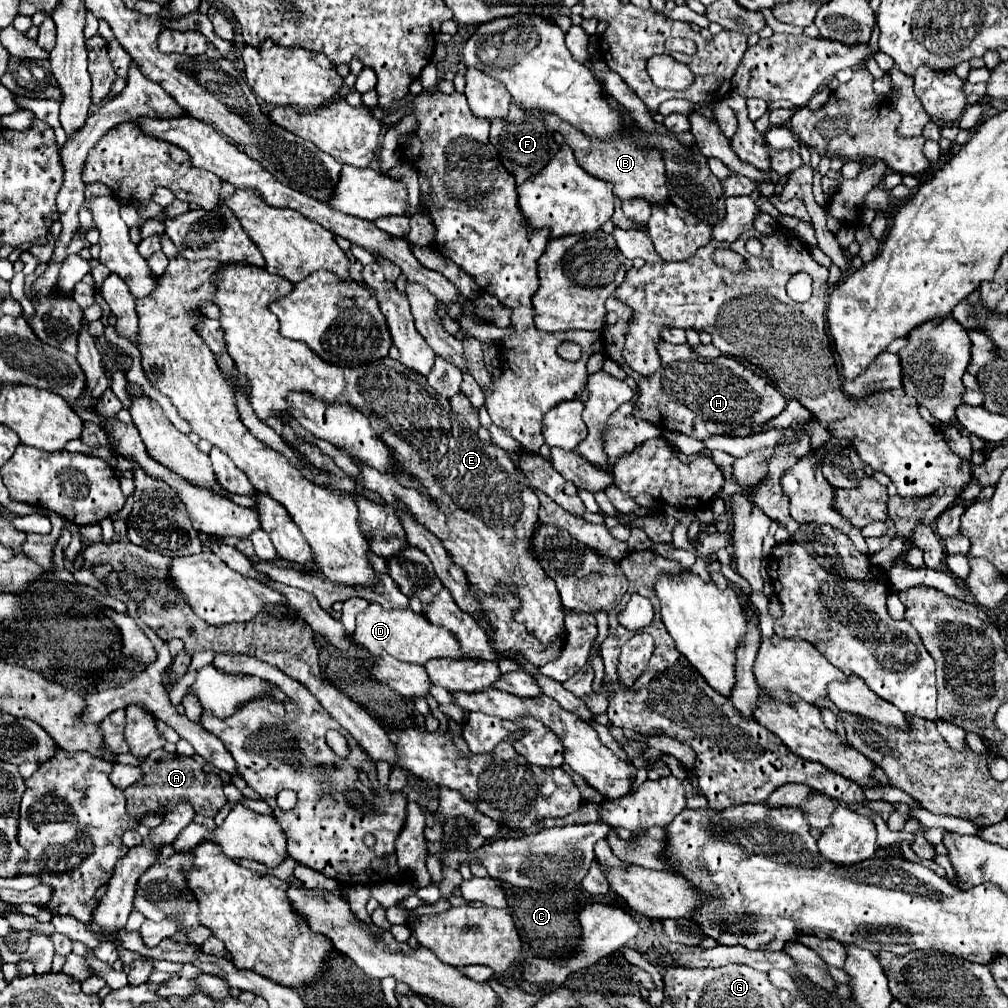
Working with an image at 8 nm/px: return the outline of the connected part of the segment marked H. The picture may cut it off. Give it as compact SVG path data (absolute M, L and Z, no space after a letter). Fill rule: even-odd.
M614 295L606 301L606 309L616 311L618 323L612 327L604 325L604 351L610 359L620 363L630 377L634 377L642 393L634 403L634 419L650 421L650 409L656 407L660 413L658 425L662 429L680 431L702 441L712 435L724 435L736 427L762 427L766 421L784 411L786 399L768 383L766 377L754 373L748 365L728 355L720 355L716 359L700 357L690 349L690 345L670 345L660 341L660 369L650 377L634 373L622 357L624 335L628 331L628 321L632 319L632 309Z

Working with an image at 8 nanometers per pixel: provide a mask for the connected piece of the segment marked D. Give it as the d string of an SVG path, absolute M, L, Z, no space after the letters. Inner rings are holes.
M370 603L368 609L362 611L362 615L358 615L356 631L352 637L372 655L388 653L406 663L424 665L426 661L436 657L450 657L450 659L462 657L462 649L456 637L448 629L432 625L422 613L414 613L412 609L384 609L378 603Z

